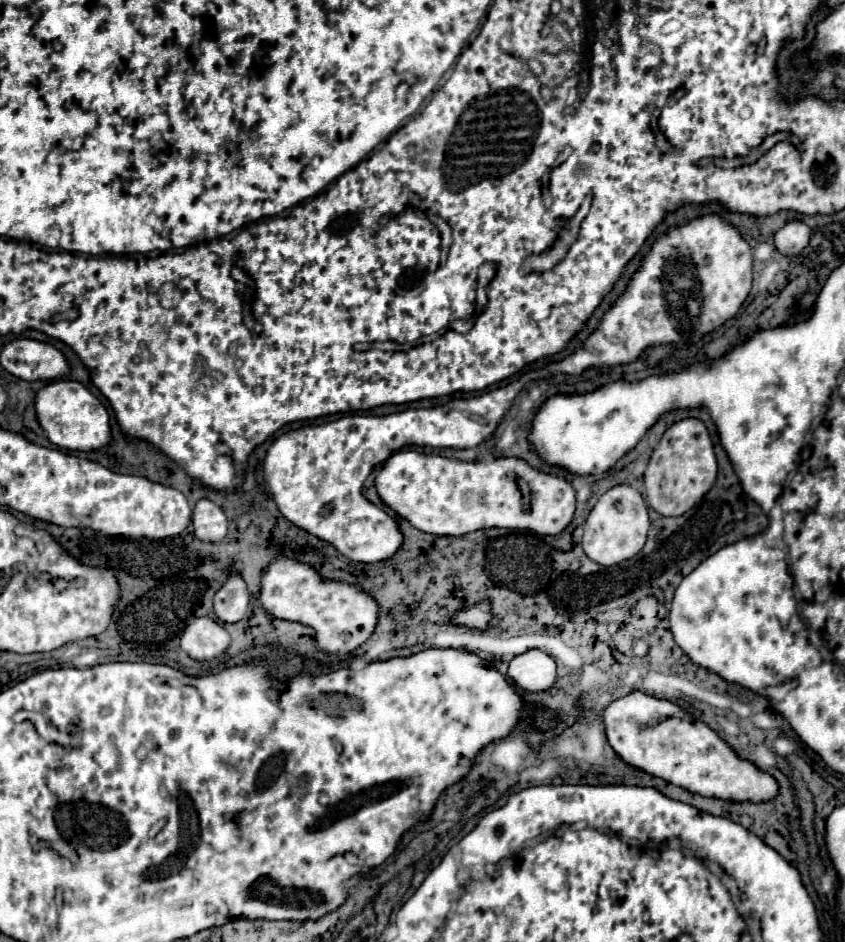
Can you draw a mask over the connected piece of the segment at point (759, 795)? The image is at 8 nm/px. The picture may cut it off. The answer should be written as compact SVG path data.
M632 690L630 694L610 702L602 712L608 744L614 748L614 752L626 764L636 766L652 776L658 776L670 784L676 784L676 786L686 788L700 796L720 798L720 800L728 800L728 802L760 804L760 802L774 800L780 794L780 784L770 774L762 772L752 762L740 758L708 724L704 724L702 720L696 720L696 718L686 718L686 714L670 718L670 708L678 708L678 706L670 700L660 700L660 698L654 698L640 690Z

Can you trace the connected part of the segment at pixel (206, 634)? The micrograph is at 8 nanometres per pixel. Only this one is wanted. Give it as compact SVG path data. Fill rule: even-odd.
M212 618L192 620L180 634L180 648L194 660L210 662L220 658L230 644L228 632Z

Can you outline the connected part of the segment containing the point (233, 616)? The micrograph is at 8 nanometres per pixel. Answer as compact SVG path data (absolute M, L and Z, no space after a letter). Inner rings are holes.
M230 576L214 596L216 618L224 624L240 622L248 610L250 594L240 576Z

